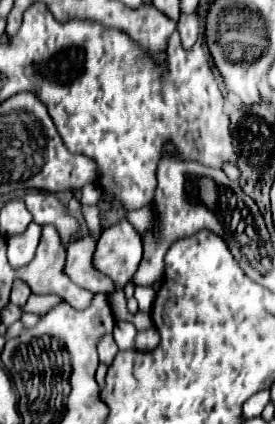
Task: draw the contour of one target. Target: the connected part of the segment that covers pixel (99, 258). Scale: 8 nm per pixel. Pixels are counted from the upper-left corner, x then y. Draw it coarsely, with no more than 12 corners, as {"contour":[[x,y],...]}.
{"contour":[[129,221],[103,231],[93,267],[119,289],[135,275],[143,243]]}

